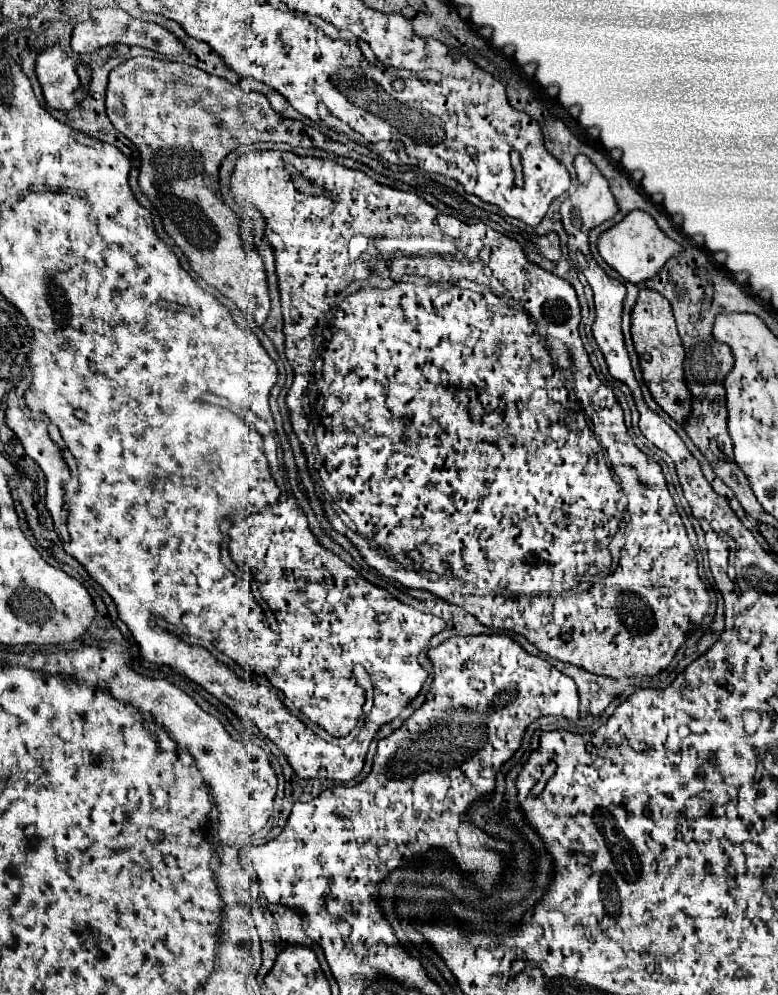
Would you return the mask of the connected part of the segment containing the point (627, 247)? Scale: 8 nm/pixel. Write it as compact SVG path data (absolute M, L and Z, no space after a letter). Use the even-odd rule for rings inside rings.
M631 210L619 224L611 226L599 236L597 250L601 258L623 276L623 280L639 284L639 282L645 282L647 278L653 278L661 270L661 266L683 248L681 244L667 238L665 232L653 222L653 218L647 212Z

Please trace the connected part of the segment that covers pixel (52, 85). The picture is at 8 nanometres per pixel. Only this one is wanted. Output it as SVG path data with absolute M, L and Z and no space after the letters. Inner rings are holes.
M59 44L47 48L37 56L37 78L41 82L43 96L51 108L71 110L77 104L73 96L75 88L79 87L76 66L75 58L67 56L67 52L63 52Z

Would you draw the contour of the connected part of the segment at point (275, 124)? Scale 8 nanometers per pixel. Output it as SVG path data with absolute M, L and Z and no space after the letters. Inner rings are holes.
M147 56L129 58L109 74L105 107L113 126L121 134L125 134L141 152L139 186L159 210L167 234L183 250L191 268L209 286L215 286L223 296L231 298L241 308L241 312L251 314L257 326L261 326L267 320L271 308L264 264L255 248L245 252L245 242L241 238L241 220L223 202L217 174L223 158L243 144L249 146L261 142L287 142L293 148L305 146L305 124L287 120L271 110L271 104L259 92L245 92L239 86L229 84L227 80L211 76L189 64Z

